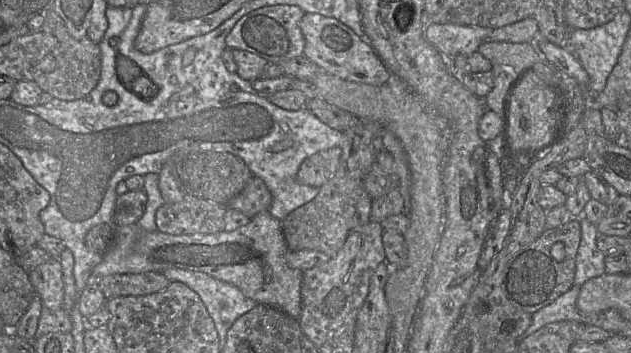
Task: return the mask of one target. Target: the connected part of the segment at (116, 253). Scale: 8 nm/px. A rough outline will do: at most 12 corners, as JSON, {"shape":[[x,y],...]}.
{"shape":[[269,210],[233,231],[114,226],[92,281],[204,272],[293,318],[303,271]]}

